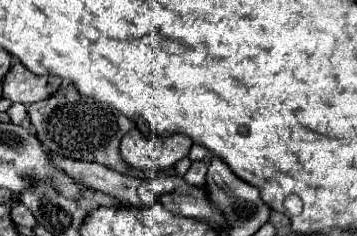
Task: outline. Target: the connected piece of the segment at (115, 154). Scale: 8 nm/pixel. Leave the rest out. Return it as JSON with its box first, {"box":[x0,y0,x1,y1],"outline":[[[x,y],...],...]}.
{"box":[27,84,139,176],"outline":[[[63,84],[59,92],[49,96],[47,100],[35,102],[27,106],[31,124],[37,128],[37,140],[51,152],[75,160],[97,162],[103,164],[119,174],[139,176],[139,170],[133,170],[121,156],[119,156],[119,142],[133,128],[133,120],[123,116],[117,108],[111,108],[95,98],[81,96],[73,84]]]}

